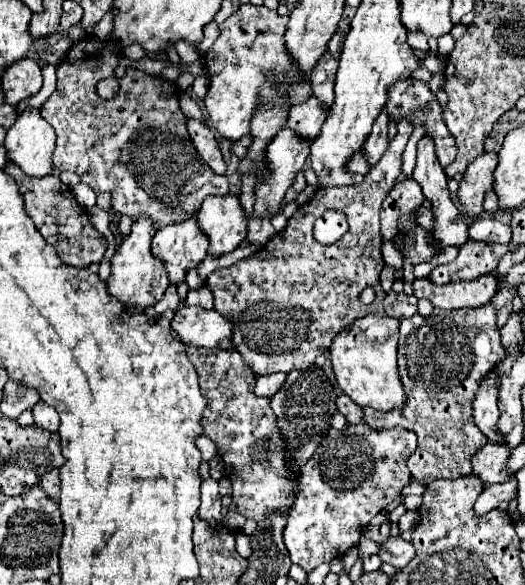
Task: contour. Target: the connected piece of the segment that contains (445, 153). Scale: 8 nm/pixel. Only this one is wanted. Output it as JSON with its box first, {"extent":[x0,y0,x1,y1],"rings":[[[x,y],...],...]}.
{"extent":[386,78,456,168],"rings":[[[416,78],[402,80],[402,84],[394,84],[394,88],[390,88],[390,96],[388,96],[386,108],[388,108],[390,118],[404,118],[404,116],[410,116],[410,120],[412,120],[414,124],[424,122],[428,136],[434,138],[436,154],[438,154],[440,164],[446,168],[448,164],[454,162],[454,158],[456,158],[456,142],[454,142],[454,136],[448,132],[446,124],[444,124],[444,120],[442,120],[442,108],[440,108],[440,104],[438,104],[438,100],[432,96],[428,84],[424,84],[424,82],[416,80]]]}

